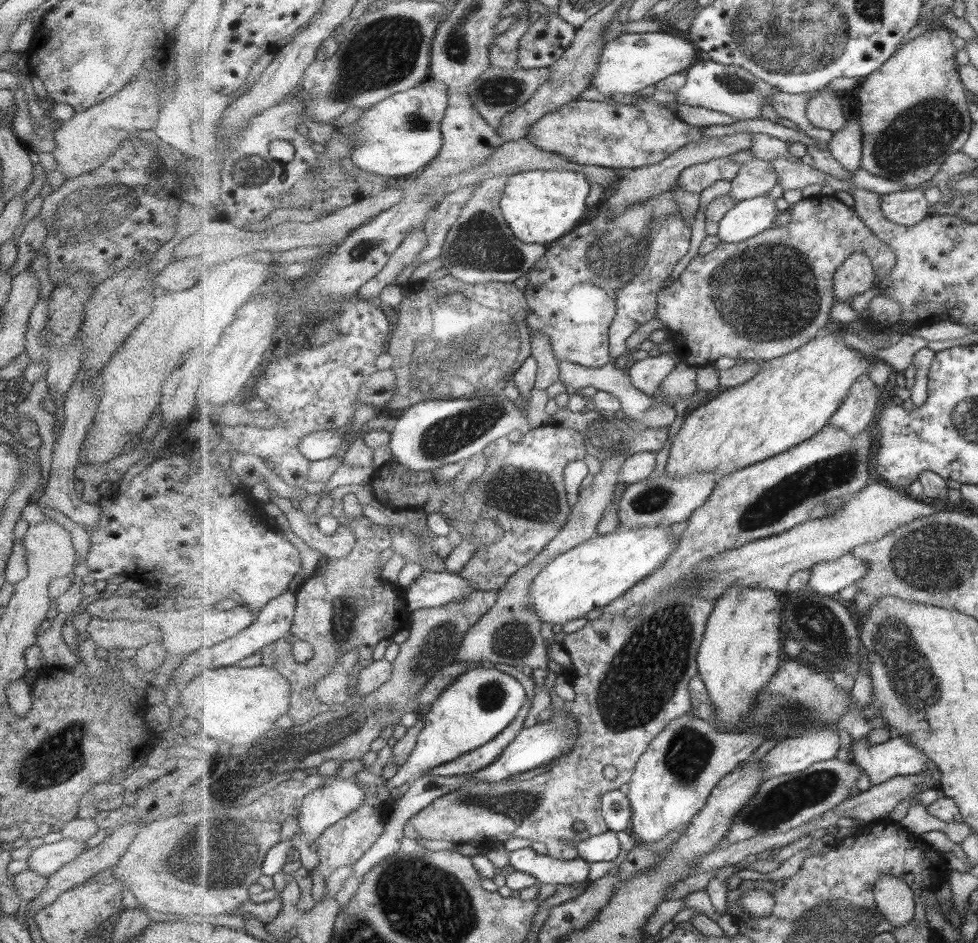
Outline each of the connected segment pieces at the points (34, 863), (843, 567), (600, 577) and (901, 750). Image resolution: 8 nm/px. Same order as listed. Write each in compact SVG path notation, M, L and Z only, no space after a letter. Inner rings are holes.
M62 838L32 849L26 864L29 870L47 877L61 866L77 859L85 849L85 841Z
M850 552L843 558L816 564L812 569L810 586L821 595L837 597L843 588L859 583L867 573L868 564Z
M649 526L639 530L615 530L607 535L573 547L556 556L545 570L533 580L531 605L541 623L563 625L571 620L586 617L590 612L601 611L615 600L651 576L676 547L678 539L672 538L669 528Z
M904 736L891 737L879 744L855 739L851 744L850 761L857 764L869 778L869 784L880 785L898 776L928 772L924 752Z

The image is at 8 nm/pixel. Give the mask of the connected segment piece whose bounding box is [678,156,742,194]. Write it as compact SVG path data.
M733 156L700 163L687 168L681 174L678 180L678 188L682 188L685 192L701 194L705 188L713 186L719 180L732 181L737 178L741 167L739 163L733 161Z

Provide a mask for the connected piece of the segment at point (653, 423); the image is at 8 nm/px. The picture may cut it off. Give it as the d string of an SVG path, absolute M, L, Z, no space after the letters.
M560 361L561 382L566 386L568 394L575 394L577 392L599 392L604 391L613 396L616 396L622 402L622 412L628 416L628 420L645 424L647 427L661 428L669 426L675 422L677 412L671 406L665 406L654 402L654 399L647 393L641 392L637 389L631 377L623 369L617 369L613 362L606 364L599 368L587 368L580 364L573 364L572 362Z

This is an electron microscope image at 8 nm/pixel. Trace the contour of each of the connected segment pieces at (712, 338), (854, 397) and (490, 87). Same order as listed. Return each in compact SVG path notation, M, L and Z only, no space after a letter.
M816 194L809 198L804 198L801 202L791 205L787 211L790 213L791 221L785 227L774 226L767 230L761 236L741 243L720 243L718 247L705 255L694 257L684 269L684 271L675 279L674 283L659 293L658 296L658 314L657 317L663 321L670 330L670 338L675 345L675 353L682 362L695 366L712 365L720 356L728 356L742 359L761 359L769 361L781 356L791 354L799 348L805 346L808 342L822 335L825 326L831 321L831 308L834 302L834 278L836 272L843 266L851 256L856 252L865 252L874 264L876 276L883 278L894 272L898 266L898 256L891 249L891 246L885 244L879 236L867 228L865 221L859 216L854 207L846 206L839 201L833 194Z
M861 376L830 418L829 424L845 429L851 436L859 434L879 413L886 395L885 390L875 386L871 376Z
M492 65L490 70L478 78L467 90L469 90L471 102L477 108L477 112L481 113L487 123L497 130L501 127L507 114L527 104L531 100L531 96L535 96L539 92L539 88L544 82L547 82L549 77L550 67L505 70L500 66Z

